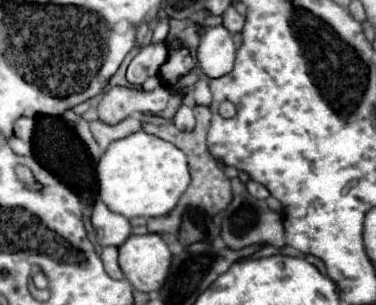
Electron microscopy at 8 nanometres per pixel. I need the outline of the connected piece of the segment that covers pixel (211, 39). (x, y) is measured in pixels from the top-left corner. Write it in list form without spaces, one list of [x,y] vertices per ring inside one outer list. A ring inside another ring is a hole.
[[[223,25],[207,27],[203,31],[197,49],[197,61],[201,71],[211,79],[227,75],[233,69],[235,45],[229,31]]]

